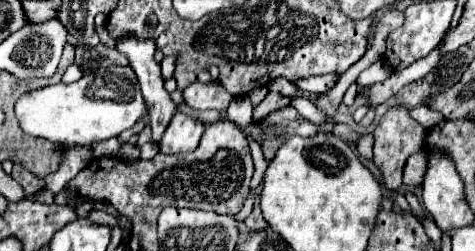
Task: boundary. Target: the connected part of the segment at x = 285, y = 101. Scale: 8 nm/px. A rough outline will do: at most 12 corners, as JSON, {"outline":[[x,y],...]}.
{"outline":[[279,93],[267,97],[253,109],[253,123],[267,113],[279,111],[291,103]]}

